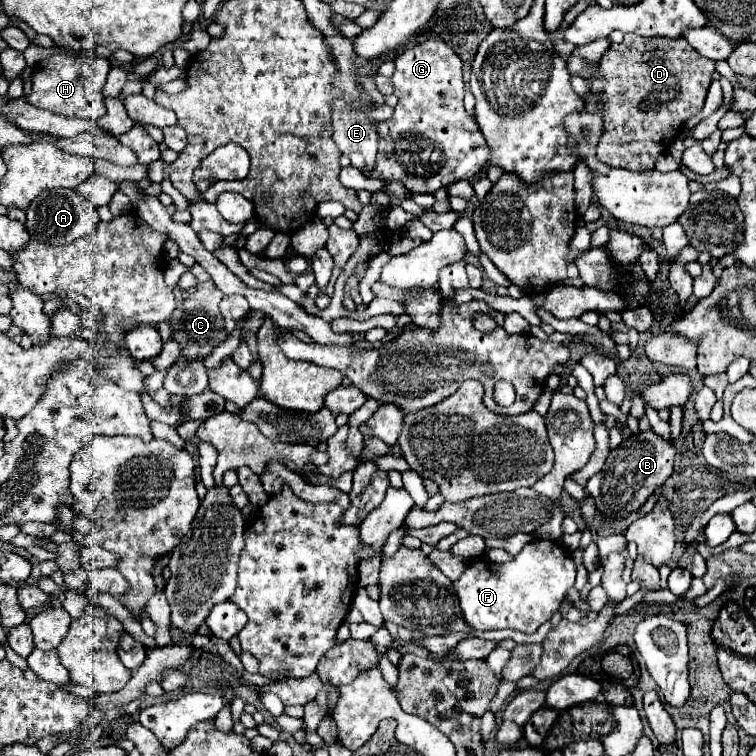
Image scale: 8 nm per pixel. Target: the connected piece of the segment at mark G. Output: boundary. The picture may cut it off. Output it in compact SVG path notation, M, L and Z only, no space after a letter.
M424 41L416 47L406 49L402 55L394 59L396 71L392 75L394 95L398 97L398 105L394 107L394 115L380 123L380 147L376 155L376 163L366 177L374 179L396 179L402 181L412 193L434 193L440 187L450 187L460 179L474 177L490 159L490 147L482 137L478 123L464 109L464 81L462 81L462 59L456 55L452 47L444 41Z

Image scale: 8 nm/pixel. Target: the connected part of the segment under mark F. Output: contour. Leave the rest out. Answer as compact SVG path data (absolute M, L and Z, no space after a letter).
M536 539L526 543L524 549L506 563L476 561L468 563L466 571L454 581L458 591L460 607L466 623L472 623L474 629L516 629L522 633L534 633L542 623L560 609L560 603L574 587L576 565L570 551L550 539Z

